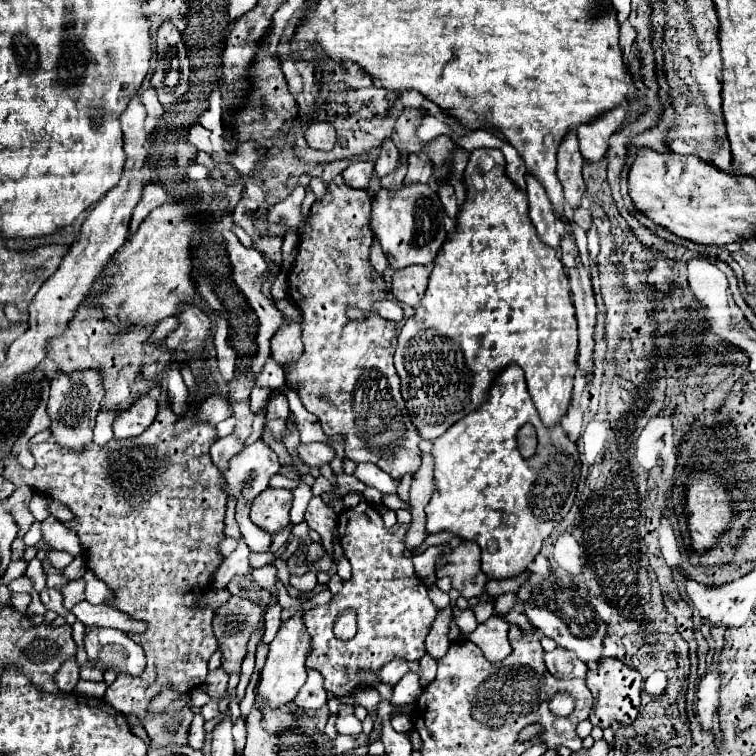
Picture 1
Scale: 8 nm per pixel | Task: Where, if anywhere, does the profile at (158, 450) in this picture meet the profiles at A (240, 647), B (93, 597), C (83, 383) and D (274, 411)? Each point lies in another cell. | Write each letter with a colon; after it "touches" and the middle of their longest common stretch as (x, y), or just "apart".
A: touches (212, 630)
B: touches (104, 582)
C: touches (69, 446)
D: apart

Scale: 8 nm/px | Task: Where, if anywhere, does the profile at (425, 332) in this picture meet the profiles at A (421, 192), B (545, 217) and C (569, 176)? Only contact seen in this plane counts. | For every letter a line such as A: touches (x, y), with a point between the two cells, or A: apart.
A: touches (441, 246)
B: touches (534, 225)
C: apart

